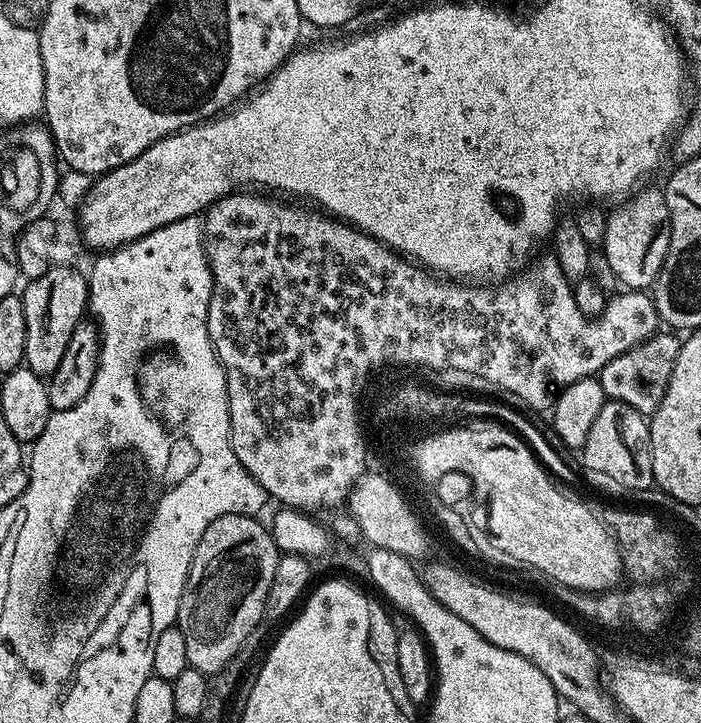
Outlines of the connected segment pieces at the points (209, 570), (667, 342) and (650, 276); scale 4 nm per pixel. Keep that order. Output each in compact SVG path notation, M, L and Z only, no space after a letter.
M219 516L202 534L194 550L188 581L180 599L176 624L186 634L186 658L191 667L205 674L220 672L236 656L236 651L248 640L259 620L265 619L266 594L274 582L274 570L282 553L276 547L271 531L254 516Z
M668 330L657 331L650 339L641 340L618 358L606 362L606 366L598 373L605 397L638 410L646 418L651 417L652 413L658 410L666 394L666 386L670 386L670 374L674 374L674 362L678 362L682 340L676 336L679 335Z
M641 187L635 194L617 203L613 207L616 209L607 213L605 222L602 249L606 262L610 262L619 283L628 290L648 290L655 285L670 246L672 215L666 206L666 198L659 187L648 187Z

